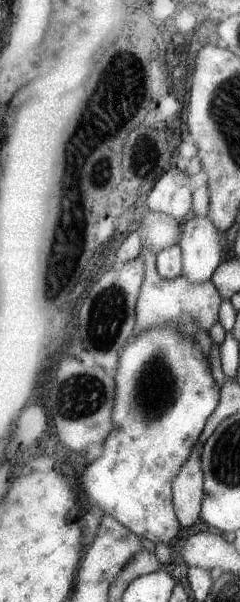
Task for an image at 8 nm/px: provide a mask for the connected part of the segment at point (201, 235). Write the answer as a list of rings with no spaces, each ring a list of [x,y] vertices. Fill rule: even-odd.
[[[207,215],[196,216],[182,226],[178,242],[182,254],[182,269],[179,275],[193,282],[210,278],[220,263],[220,236]]]

